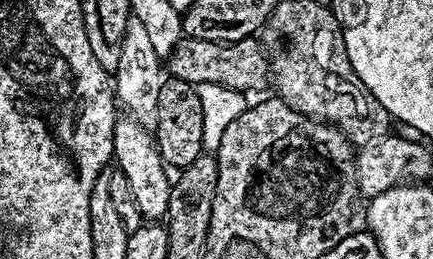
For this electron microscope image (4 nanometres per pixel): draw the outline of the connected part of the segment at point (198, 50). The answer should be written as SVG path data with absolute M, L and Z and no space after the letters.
M184 36L165 59L165 70L172 78L194 84L217 84L242 94L259 90L269 82L269 63L258 37L242 38L236 42L210 42Z

